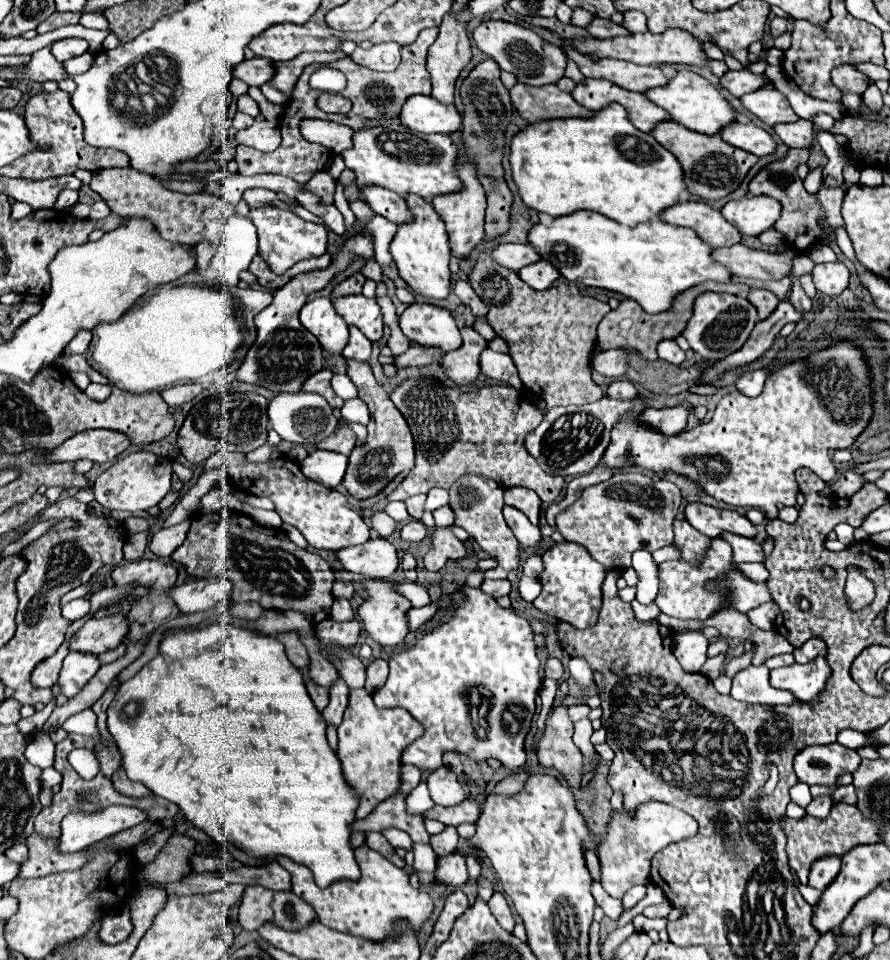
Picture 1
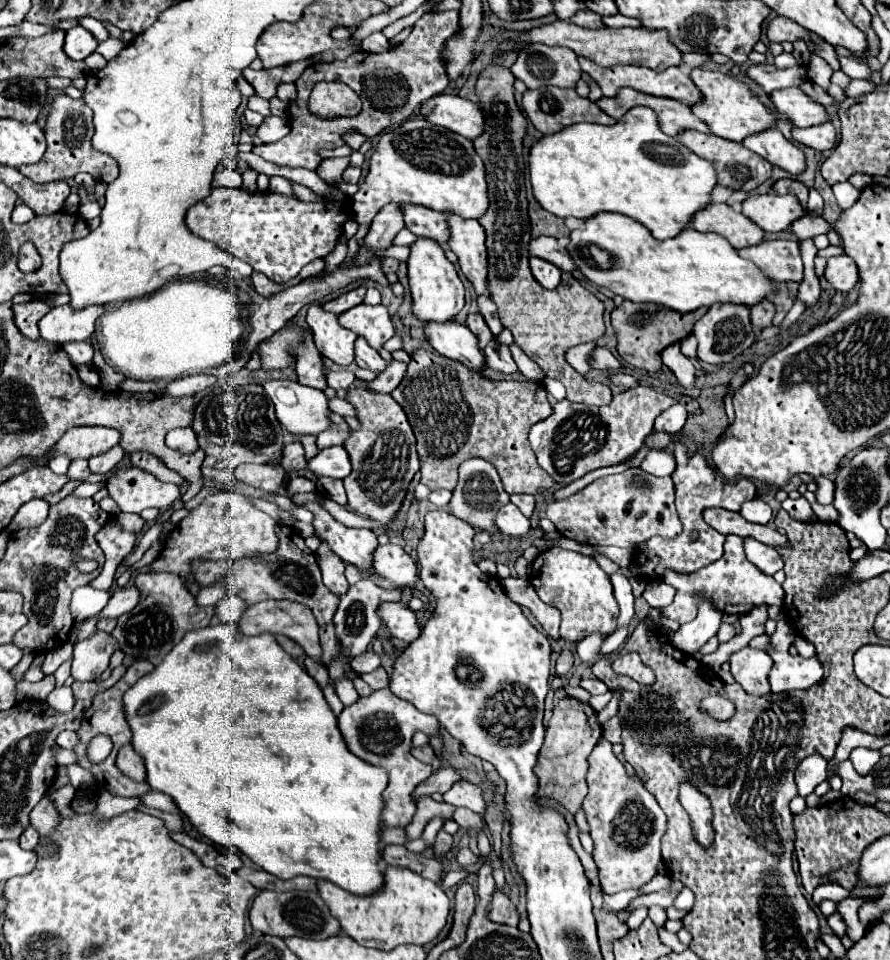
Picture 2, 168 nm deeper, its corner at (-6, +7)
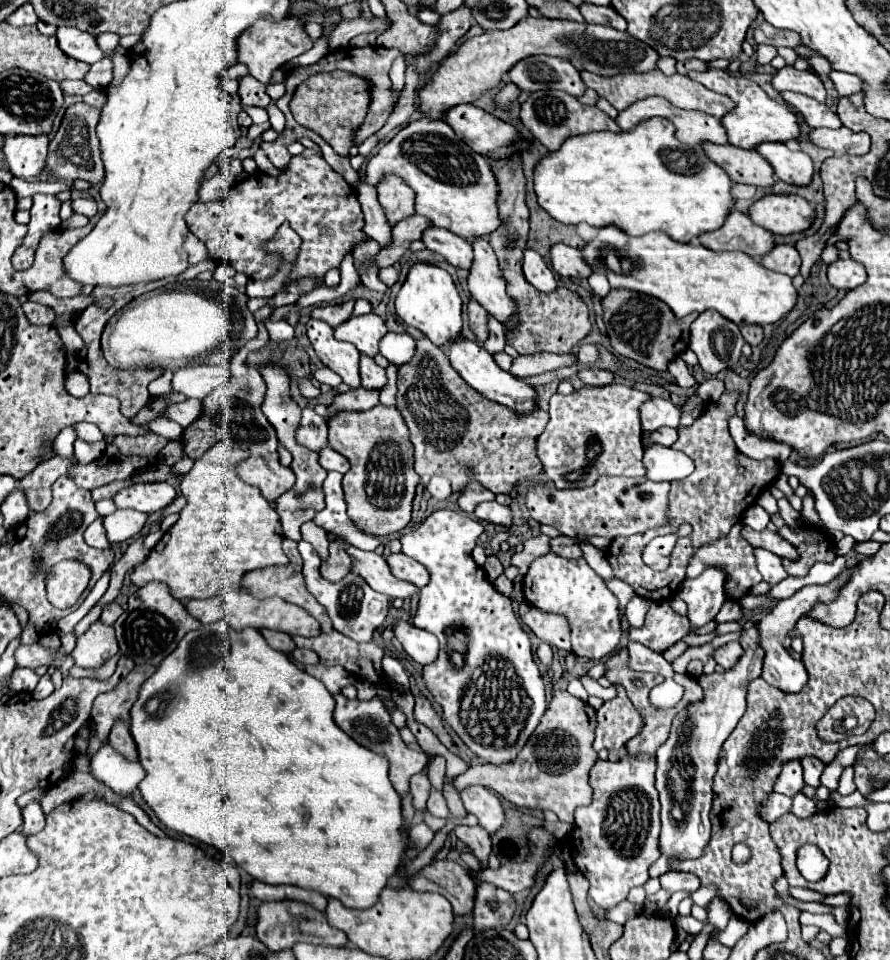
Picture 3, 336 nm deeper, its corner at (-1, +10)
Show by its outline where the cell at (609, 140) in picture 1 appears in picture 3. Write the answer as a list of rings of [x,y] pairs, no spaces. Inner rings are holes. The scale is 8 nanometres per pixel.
[[[650,118],[640,122],[632,132],[590,132],[582,136],[568,138],[560,150],[548,154],[540,160],[534,172],[534,190],[538,196],[538,204],[558,222],[576,226],[586,222],[594,228],[602,226],[618,226],[618,230],[630,236],[642,236],[648,232],[662,230],[676,242],[692,242],[694,238],[718,230],[730,208],[734,208],[730,176],[714,162],[710,162],[704,154],[696,154],[696,166],[690,172],[674,172],[662,158],[666,152],[682,150],[688,152],[688,146],[682,146],[674,136],[674,124],[666,118]]]

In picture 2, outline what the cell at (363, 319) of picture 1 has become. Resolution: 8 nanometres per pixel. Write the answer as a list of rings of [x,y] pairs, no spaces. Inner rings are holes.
[[[355,305],[339,315],[339,323],[355,335],[363,335],[373,349],[381,349],[395,335],[389,311],[385,305]]]

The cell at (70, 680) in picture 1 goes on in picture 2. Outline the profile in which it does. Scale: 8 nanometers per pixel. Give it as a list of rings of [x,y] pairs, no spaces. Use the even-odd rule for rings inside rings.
[[[97,631],[85,641],[79,641],[73,651],[71,677],[75,681],[97,679],[109,667],[109,657],[113,649],[115,649],[115,639],[103,631]]]

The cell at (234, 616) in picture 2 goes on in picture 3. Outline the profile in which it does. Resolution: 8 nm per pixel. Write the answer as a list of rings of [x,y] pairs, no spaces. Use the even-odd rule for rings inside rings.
[[[210,598],[210,600],[190,600],[186,604],[186,610],[200,620],[202,624],[218,622],[222,618],[222,600],[220,598]]]

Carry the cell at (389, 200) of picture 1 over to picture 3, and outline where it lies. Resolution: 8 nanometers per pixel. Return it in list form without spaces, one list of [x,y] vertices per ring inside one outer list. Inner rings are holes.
[[[430,226],[430,230],[424,232],[422,240],[428,250],[438,252],[452,266],[456,266],[460,270],[470,270],[474,254],[472,254],[472,244],[468,240],[462,240],[456,234],[452,234],[450,230],[442,230],[436,226]]]

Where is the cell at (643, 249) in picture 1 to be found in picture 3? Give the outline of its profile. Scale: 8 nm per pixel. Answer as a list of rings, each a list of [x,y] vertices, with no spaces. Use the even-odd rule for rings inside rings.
[[[606,226],[598,230],[596,240],[586,244],[582,254],[594,272],[608,276],[612,288],[630,288],[660,298],[672,308],[676,318],[684,318],[692,312],[702,314],[712,308],[738,326],[766,326],[782,320],[796,306],[798,298],[790,276],[772,272],[746,254],[714,252],[704,246],[674,242],[666,232],[632,238],[614,226]],[[606,252],[628,254],[624,274],[616,274],[604,266]]]

